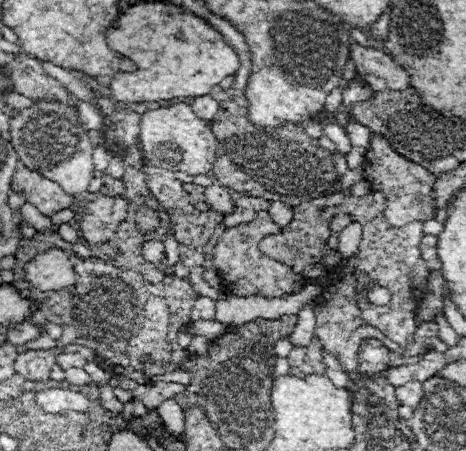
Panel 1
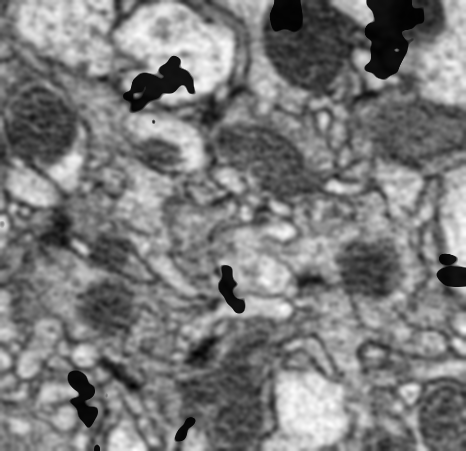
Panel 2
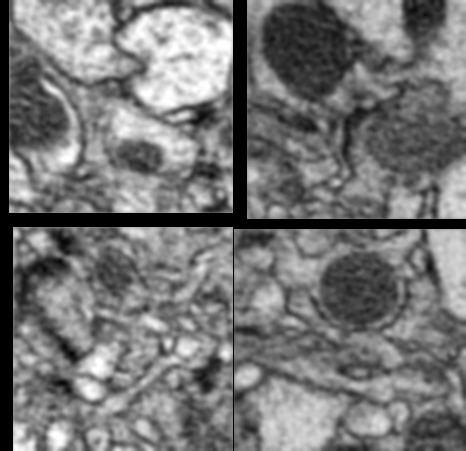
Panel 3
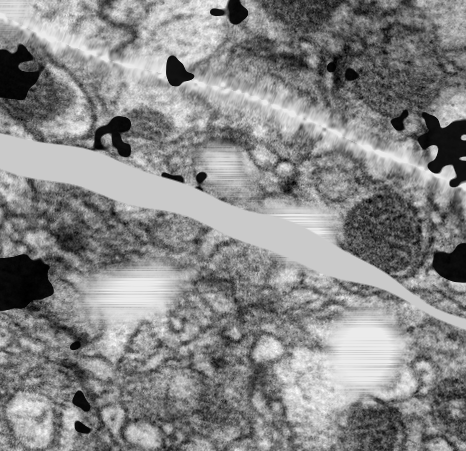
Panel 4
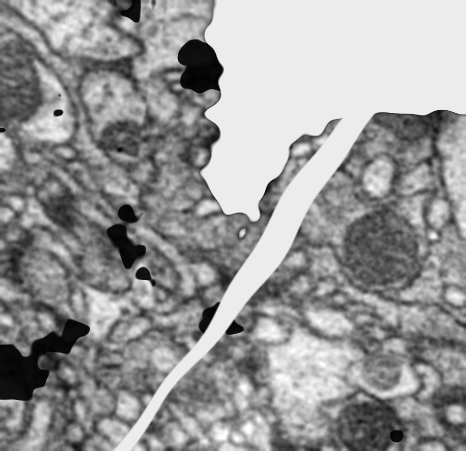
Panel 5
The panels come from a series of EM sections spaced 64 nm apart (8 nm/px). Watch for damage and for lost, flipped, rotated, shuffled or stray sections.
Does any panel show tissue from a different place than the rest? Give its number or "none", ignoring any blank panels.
none

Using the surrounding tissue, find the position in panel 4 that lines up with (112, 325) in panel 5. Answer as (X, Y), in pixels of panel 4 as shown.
(131, 335)

